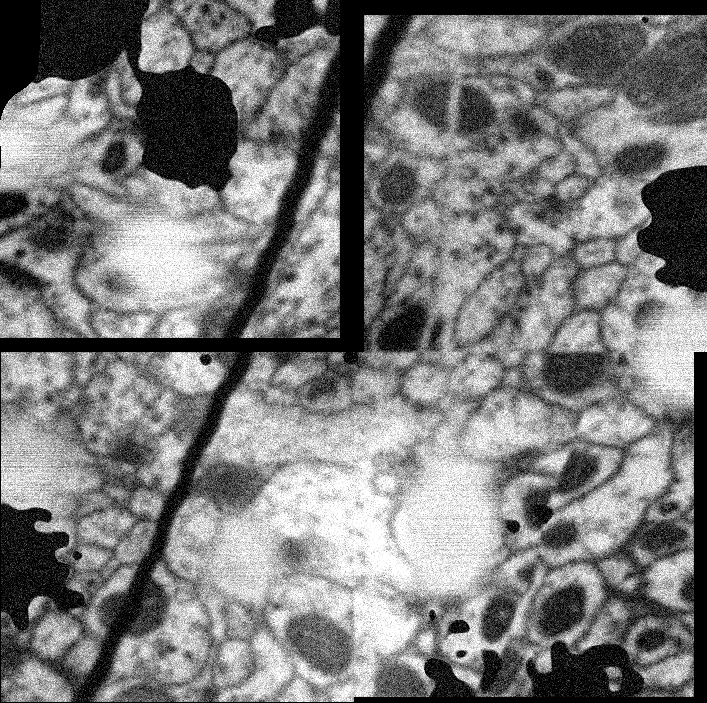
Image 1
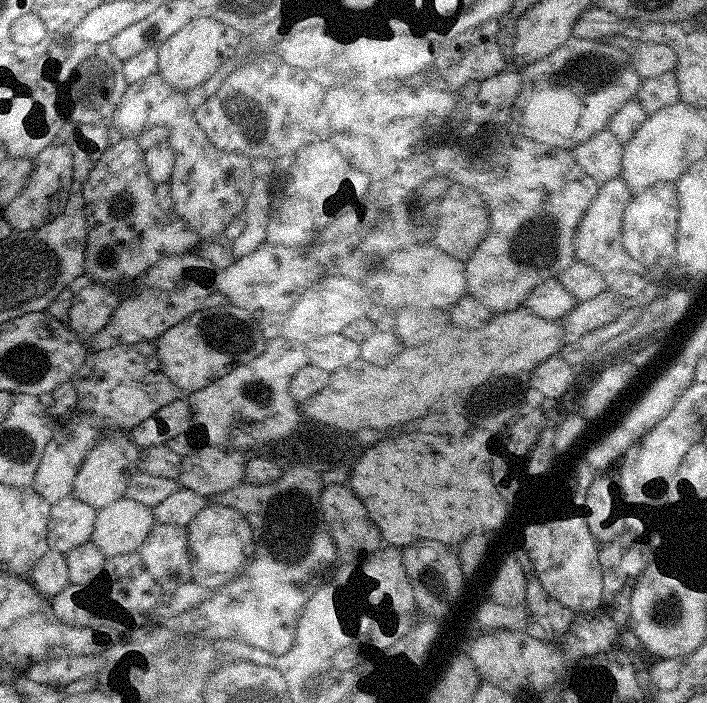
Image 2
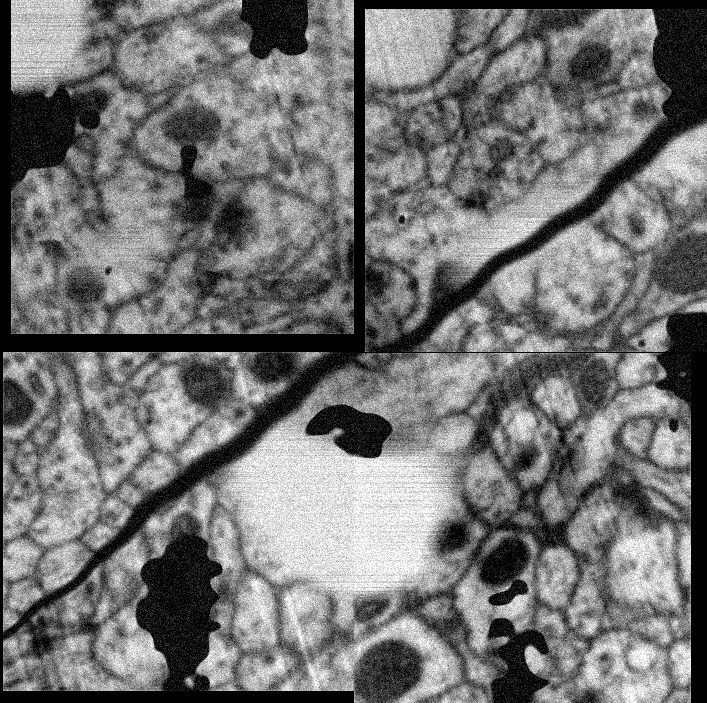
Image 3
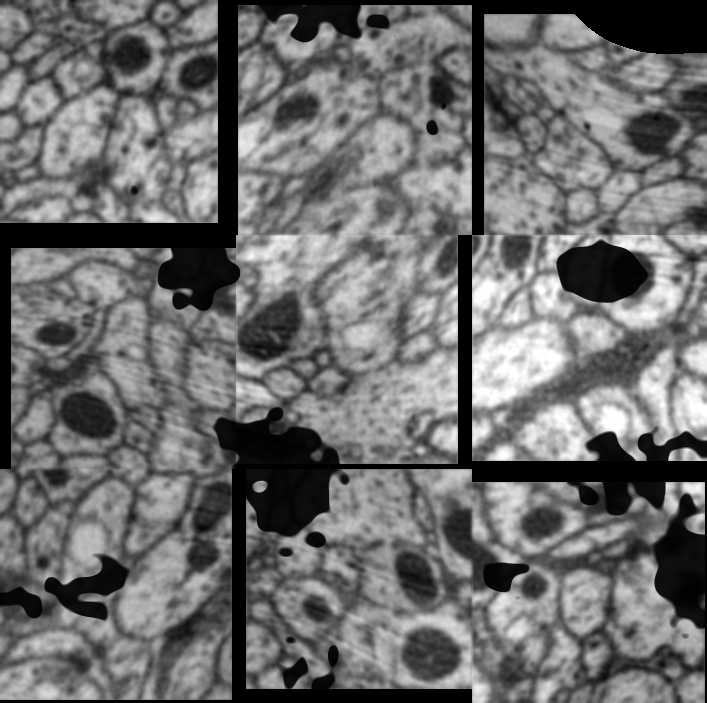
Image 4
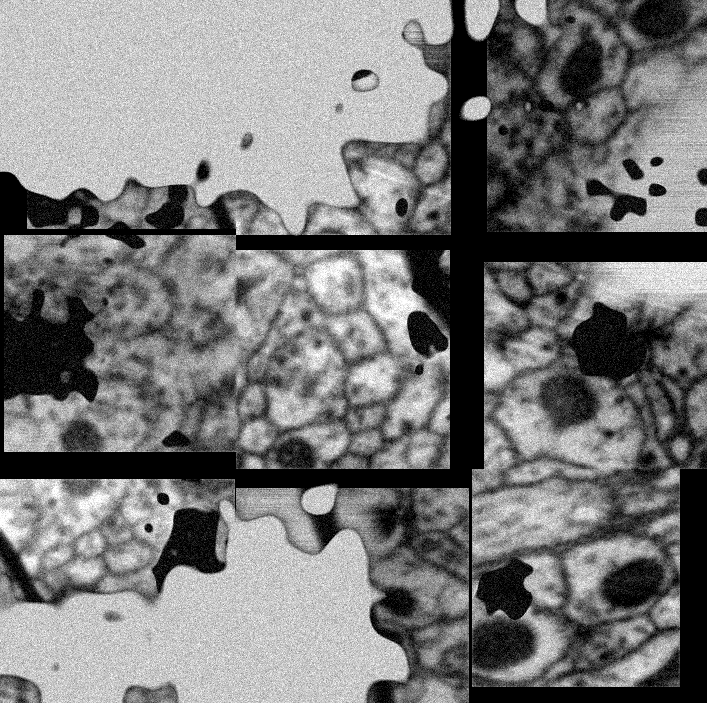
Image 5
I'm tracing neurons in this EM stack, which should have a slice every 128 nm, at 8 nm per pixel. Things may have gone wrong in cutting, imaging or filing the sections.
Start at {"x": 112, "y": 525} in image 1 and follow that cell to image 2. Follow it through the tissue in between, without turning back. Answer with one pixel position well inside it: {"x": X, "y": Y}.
{"x": 147, "y": 489}

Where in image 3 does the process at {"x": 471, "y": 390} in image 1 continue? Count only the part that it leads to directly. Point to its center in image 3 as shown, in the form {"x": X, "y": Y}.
{"x": 484, "y": 341}

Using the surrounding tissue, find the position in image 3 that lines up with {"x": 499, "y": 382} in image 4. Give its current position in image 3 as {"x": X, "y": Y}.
{"x": 464, "y": 388}

